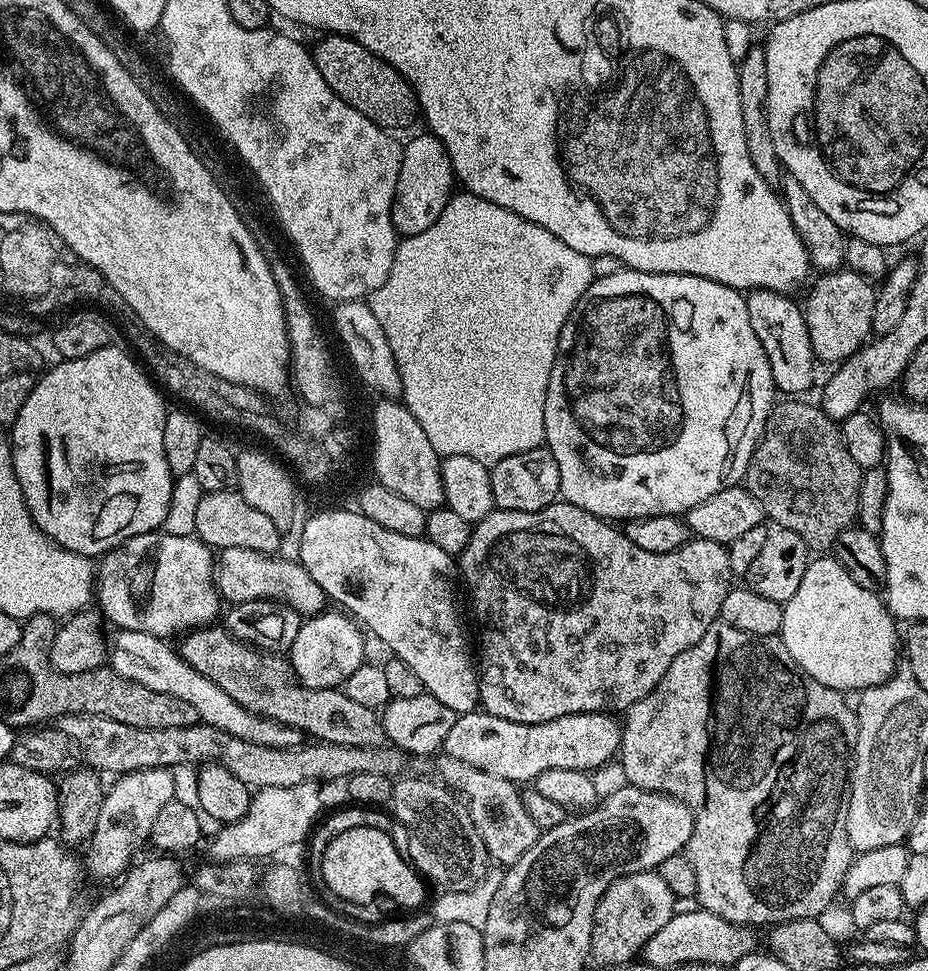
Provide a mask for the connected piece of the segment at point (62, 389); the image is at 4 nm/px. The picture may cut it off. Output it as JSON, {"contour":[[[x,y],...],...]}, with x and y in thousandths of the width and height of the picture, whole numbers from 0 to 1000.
{"contour":[[[128,356],[103,360],[101,365],[93,365],[93,369],[66,370],[60,374],[65,375],[58,376],[47,388],[44,386],[40,390],[37,402],[32,402],[32,410],[28,410],[24,422],[19,422],[19,430],[11,438],[13,483],[24,501],[24,509],[34,530],[34,538],[40,540],[44,547],[63,562],[89,573],[108,575],[113,568],[117,568],[129,560],[135,560],[140,554],[145,552],[155,554],[158,553],[157,550],[163,544],[172,546],[177,543],[177,535],[185,517],[185,499],[188,497],[175,455],[179,419],[177,420],[177,412],[172,409],[173,401],[165,394],[161,384],[150,374],[147,376]]]}

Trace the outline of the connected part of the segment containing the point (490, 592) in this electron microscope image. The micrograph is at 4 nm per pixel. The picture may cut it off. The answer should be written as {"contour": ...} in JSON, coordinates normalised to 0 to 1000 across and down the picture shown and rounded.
{"contour":[[[600,517],[574,527],[531,525],[510,543],[508,556],[494,574],[494,589],[499,600],[500,597],[504,600],[509,626],[513,629],[514,636],[522,642],[517,667],[515,663],[517,725],[523,733],[564,746],[583,746],[597,739],[628,733],[676,734],[683,723],[699,717],[709,706],[709,702],[713,702],[718,690],[722,690],[722,682],[726,682],[731,674],[744,669],[744,665],[751,663],[756,653],[761,653],[761,649],[765,649],[765,645],[776,639],[778,620],[791,604],[781,561],[768,556],[747,554],[731,566],[718,571],[700,571],[700,566],[691,566],[689,562],[683,562],[683,558],[679,558],[679,554],[675,554],[667,543],[611,517]]]}

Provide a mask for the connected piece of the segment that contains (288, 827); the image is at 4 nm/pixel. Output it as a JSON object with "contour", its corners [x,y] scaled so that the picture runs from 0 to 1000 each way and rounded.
{"contour":[[[341,807],[279,813],[273,819],[268,836],[263,842],[240,850],[237,856],[227,862],[227,885],[234,890],[251,890],[254,886],[280,888],[283,882],[293,882],[305,873],[315,873],[323,868],[327,870],[347,840],[343,813]]]}

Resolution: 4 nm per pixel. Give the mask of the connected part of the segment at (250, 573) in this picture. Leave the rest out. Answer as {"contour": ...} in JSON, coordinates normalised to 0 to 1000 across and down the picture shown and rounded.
{"contour":[[[268,564],[236,565],[235,576],[231,581],[233,608],[245,621],[247,618],[247,623],[250,624],[273,620],[301,620],[329,635],[349,630],[351,615],[347,604],[338,599],[338,595],[328,586],[327,581],[315,577],[305,577],[302,571],[290,571]]]}

